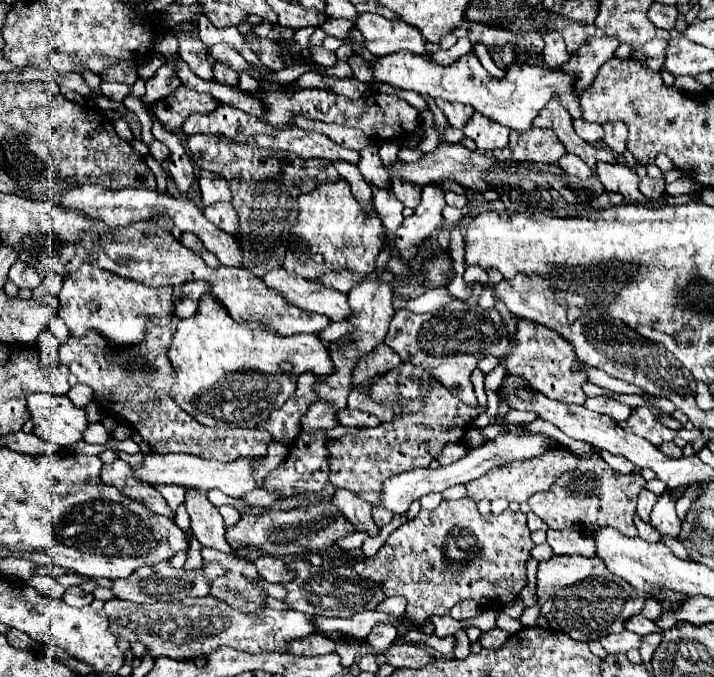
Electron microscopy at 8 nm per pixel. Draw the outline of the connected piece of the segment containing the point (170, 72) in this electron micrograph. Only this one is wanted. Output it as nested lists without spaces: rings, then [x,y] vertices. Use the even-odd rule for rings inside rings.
[[[162,65],[154,77],[150,77],[146,81],[146,95],[142,97],[144,103],[156,103],[162,97],[166,97],[168,93],[174,93],[174,89],[178,89],[182,83],[178,79],[178,75],[174,73],[174,69],[170,65]]]

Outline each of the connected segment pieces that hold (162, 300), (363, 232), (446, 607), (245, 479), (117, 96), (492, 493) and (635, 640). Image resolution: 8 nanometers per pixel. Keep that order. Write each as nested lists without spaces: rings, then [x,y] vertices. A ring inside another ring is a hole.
[[[82,267],[76,273],[64,277],[58,309],[72,335],[84,335],[84,331],[94,329],[106,335],[106,339],[110,339],[114,345],[140,343],[146,333],[146,319],[162,323],[164,327],[166,323],[170,323],[172,311],[172,287],[148,287],[110,271],[102,271],[98,267]]]
[[[346,179],[318,183],[314,191],[298,197],[300,213],[292,235],[288,239],[288,251],[282,267],[290,273],[314,279],[324,273],[338,273],[350,269],[356,273],[370,273],[376,269],[376,257],[384,251],[384,227],[376,213],[366,213],[364,207],[350,191]]]
[[[458,499],[442,501],[434,511],[422,509],[416,519],[406,521],[396,529],[392,539],[388,539],[374,557],[355,561],[351,566],[358,575],[380,585],[386,597],[406,597],[406,615],[424,625],[430,615],[446,615],[464,599],[476,601],[482,609],[496,611],[518,599],[520,589],[526,585],[526,561],[530,559],[532,547],[534,541],[530,539],[530,529],[522,511],[504,511],[496,517],[482,517],[470,499]]]
[[[142,453],[144,461],[138,469],[132,467],[132,473],[136,479],[146,481],[150,485],[158,485],[158,483],[180,483],[180,485],[192,485],[200,491],[210,491],[210,489],[218,489],[226,495],[232,497],[244,497],[248,491],[254,489],[254,479],[250,473],[250,463],[248,459],[240,459],[234,463],[220,463],[220,461],[206,461],[200,459],[196,455],[186,455],[186,453]]]
[[[104,81],[100,87],[102,87],[102,93],[114,101],[124,101],[132,93],[132,85],[126,85],[126,83],[106,83]]]
[[[560,447],[560,449],[554,449],[554,451],[546,453],[546,455],[540,455],[538,459],[526,459],[526,463],[510,463],[506,467],[494,467],[494,471],[488,471],[482,477],[466,483],[466,491],[468,491],[468,497],[474,503],[480,503],[482,499],[494,501],[498,497],[502,497],[502,499],[506,499],[510,503],[512,501],[514,503],[524,503],[530,495],[534,495],[538,491],[548,491],[558,477],[562,477],[568,471],[574,471],[576,465],[582,459],[588,459],[592,455],[600,455],[600,451],[596,447],[592,447],[588,453],[576,455],[572,449]]]
[[[622,631],[618,635],[606,635],[602,637],[602,645],[608,653],[628,653],[630,649],[640,649],[642,637],[632,631]]]

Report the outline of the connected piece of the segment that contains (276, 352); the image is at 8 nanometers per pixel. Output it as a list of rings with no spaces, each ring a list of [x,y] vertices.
[[[208,293],[202,295],[196,315],[178,321],[168,355],[176,377],[170,395],[188,415],[210,427],[256,429],[274,409],[282,407],[296,389],[296,385],[290,385],[290,379],[282,377],[282,363],[294,367],[294,379],[296,373],[312,373],[318,379],[334,373],[330,351],[316,335],[300,333],[287,337],[268,333],[256,325],[242,327]]]

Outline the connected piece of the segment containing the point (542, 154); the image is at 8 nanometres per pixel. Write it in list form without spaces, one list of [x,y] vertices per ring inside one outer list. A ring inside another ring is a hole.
[[[530,129],[526,133],[512,133],[510,143],[504,149],[504,159],[512,161],[540,161],[556,163],[566,149],[548,129]]]

